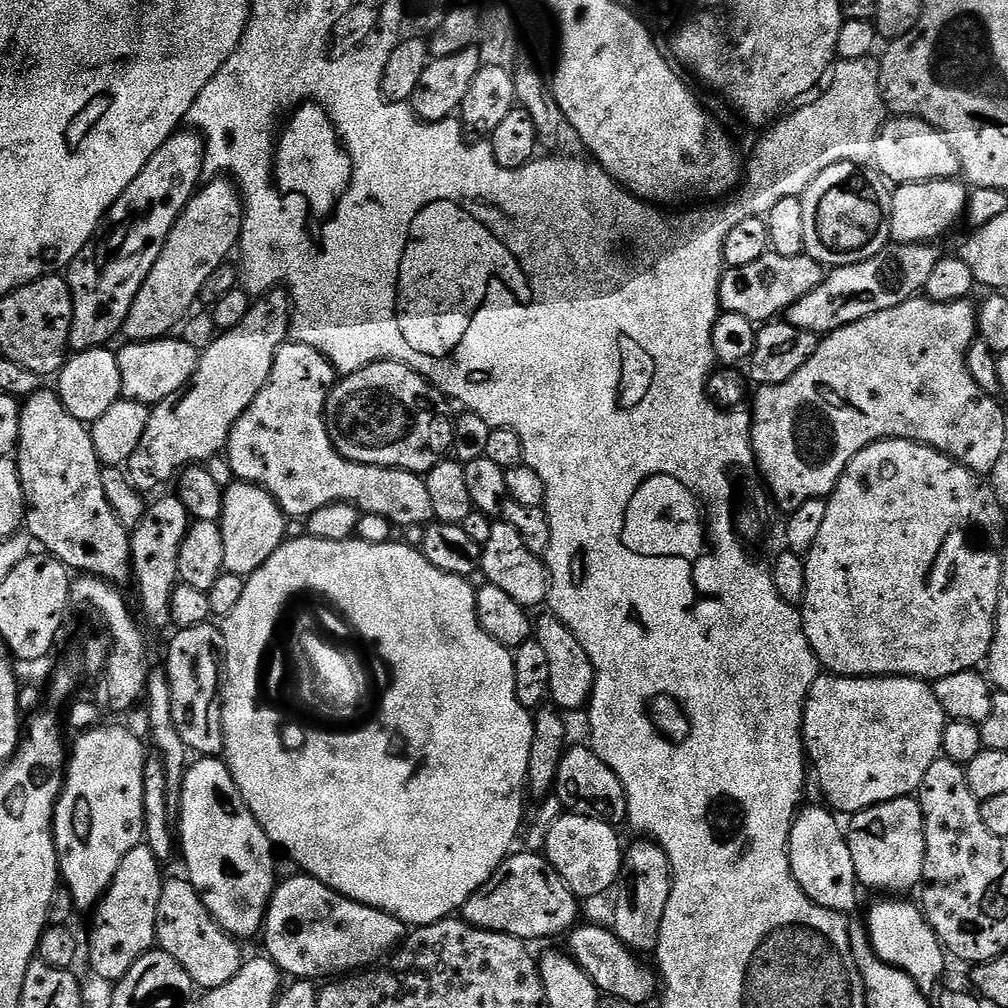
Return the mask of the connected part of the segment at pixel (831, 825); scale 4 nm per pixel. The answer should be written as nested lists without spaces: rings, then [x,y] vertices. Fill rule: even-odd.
[[[804,806],[797,812],[788,843],[790,870],[798,886],[802,886],[815,904],[832,908],[835,912],[851,914],[860,904],[861,892],[854,870],[854,858],[850,858],[845,829],[835,820],[837,817],[827,807],[824,808]]]

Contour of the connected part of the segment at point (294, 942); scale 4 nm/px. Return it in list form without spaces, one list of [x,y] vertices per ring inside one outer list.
[[[301,874],[289,880],[281,879],[277,883],[276,890],[272,893],[272,901],[268,904],[268,913],[264,915],[263,936],[263,951],[280,967],[281,973],[288,975],[289,972],[289,977],[292,978],[320,982],[325,978],[351,973],[353,970],[367,969],[383,961],[389,953],[399,949],[406,936],[406,926],[380,908],[371,908],[357,900],[341,896],[321,880]]]

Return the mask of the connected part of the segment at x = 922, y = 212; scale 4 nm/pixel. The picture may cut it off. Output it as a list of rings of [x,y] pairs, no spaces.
[[[956,178],[899,185],[892,193],[892,240],[897,244],[939,241],[939,236],[946,235],[962,220],[968,207],[968,194],[969,189]]]

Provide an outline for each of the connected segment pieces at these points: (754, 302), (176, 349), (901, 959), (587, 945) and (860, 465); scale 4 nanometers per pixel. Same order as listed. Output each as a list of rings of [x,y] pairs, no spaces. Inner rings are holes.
[[[770,250],[762,254],[762,258],[749,262],[747,266],[725,267],[718,288],[720,310],[730,314],[742,314],[750,318],[752,324],[763,326],[783,317],[790,306],[794,306],[800,298],[806,298],[806,294],[818,287],[825,275],[825,265],[807,254],[783,256]]]
[[[183,338],[172,339],[133,340],[116,352],[118,374],[122,374],[120,395],[123,399],[155,406],[188,383],[200,361],[200,352]]]
[[[880,898],[866,915],[866,923],[868,937],[872,939],[874,950],[882,962],[910,974],[910,978],[914,978],[916,985],[926,994],[935,993],[941,987],[946,949],[934,934],[919,903],[911,904],[908,898]]]
[[[581,923],[579,926],[572,929],[571,932],[567,933],[566,951],[569,956],[572,957],[572,961],[578,966],[582,966],[582,970],[587,976],[595,982],[597,988],[600,989],[601,993],[605,997],[615,998],[617,1000],[624,1001],[625,1005],[632,1006],[632,1004],[644,1004],[647,1000],[657,999],[658,996],[658,972],[651,963],[643,964],[641,957],[637,953],[633,952],[631,948],[624,945],[623,942],[617,938],[615,932],[612,931],[611,927],[605,926],[604,928],[600,924],[584,924]]]
[[[879,440],[877,444],[863,448],[850,462],[850,466],[846,466],[838,486],[827,497],[827,501],[826,519],[822,521],[818,539],[804,561],[806,594],[802,605],[804,633],[821,665],[837,676],[914,676],[917,680],[929,682],[941,680],[950,674],[979,669],[987,661],[996,633],[1002,558],[1005,555],[1000,547],[1004,544],[1006,512],[989,485],[958,461],[924,444],[915,444],[913,440]]]

